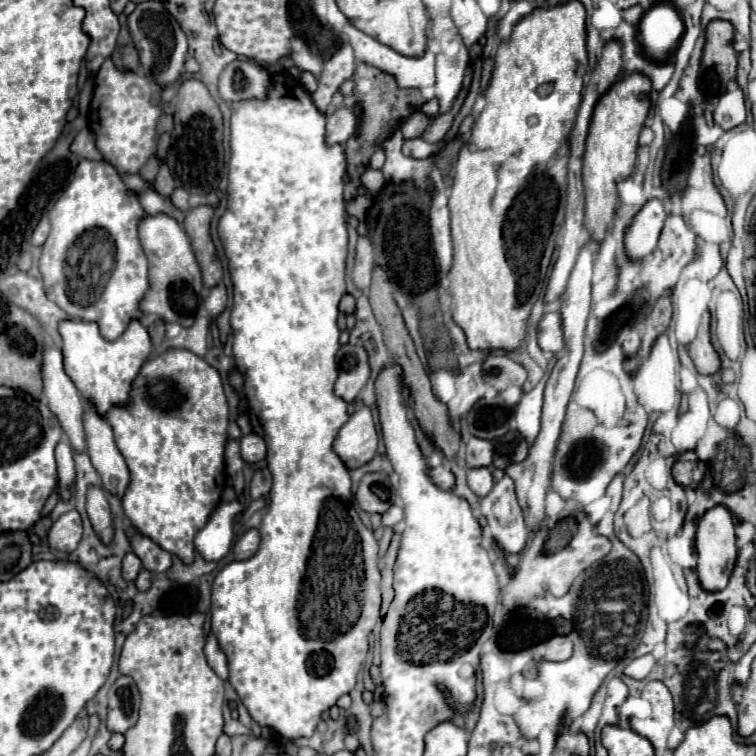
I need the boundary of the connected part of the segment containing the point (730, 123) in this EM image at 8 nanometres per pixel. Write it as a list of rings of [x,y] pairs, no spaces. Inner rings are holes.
[[[735,81],[729,83],[727,93],[719,99],[713,111],[713,121],[725,131],[731,131],[741,123],[745,123],[745,99],[743,91],[737,87]]]

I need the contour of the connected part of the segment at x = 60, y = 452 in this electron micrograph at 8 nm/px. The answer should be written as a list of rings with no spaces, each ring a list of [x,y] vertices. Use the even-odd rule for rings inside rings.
[[[61,439],[55,447],[55,459],[57,459],[57,473],[59,473],[59,483],[61,483],[61,495],[69,497],[67,487],[75,479],[75,467],[73,467],[73,451],[65,439]]]

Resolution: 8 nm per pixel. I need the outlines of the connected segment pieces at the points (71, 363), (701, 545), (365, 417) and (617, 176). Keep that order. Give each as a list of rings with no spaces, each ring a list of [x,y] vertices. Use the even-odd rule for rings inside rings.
[[[65,321],[59,333],[63,337],[65,373],[81,391],[83,399],[93,405],[101,417],[105,417],[111,407],[125,407],[129,403],[131,383],[151,353],[151,339],[141,321],[131,321],[125,333],[115,341],[105,341],[99,335],[97,323],[85,321]]]
[[[717,505],[711,511],[707,511],[697,527],[697,535],[695,535],[695,551],[697,551],[697,577],[699,583],[705,591],[723,591],[731,571],[735,567],[735,559],[737,559],[737,545],[735,545],[735,523],[731,513],[723,507]]]
[[[361,407],[349,417],[337,435],[333,449],[347,469],[357,469],[377,455],[377,429],[369,407]]]
[[[625,73],[617,83],[601,95],[597,101],[591,123],[589,135],[583,155],[583,183],[585,183],[585,225],[591,233],[591,239],[603,239],[607,233],[609,223],[615,215],[617,203],[617,183],[627,179],[635,167],[635,151],[639,131],[643,129],[643,121],[651,107],[651,79],[641,73]]]

